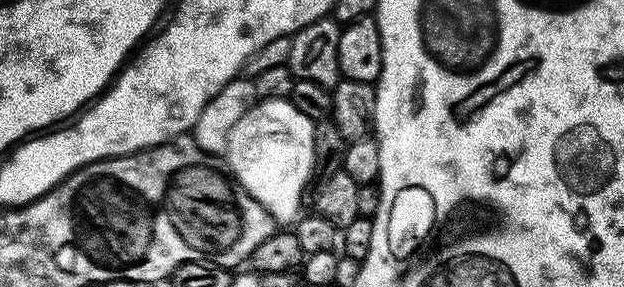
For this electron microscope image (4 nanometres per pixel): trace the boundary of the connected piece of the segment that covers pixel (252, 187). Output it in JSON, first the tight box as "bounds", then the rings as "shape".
{"bounds":[225,98,316,224],"shape":[[[267,98],[255,101],[246,114],[240,116],[240,120],[236,120],[232,136],[228,136],[225,157],[228,159],[229,173],[274,217],[275,223],[294,224],[300,217],[298,209],[302,206],[302,193],[310,182],[310,173],[313,172],[314,166],[316,167],[314,123],[314,120],[294,106],[290,100]]]}

